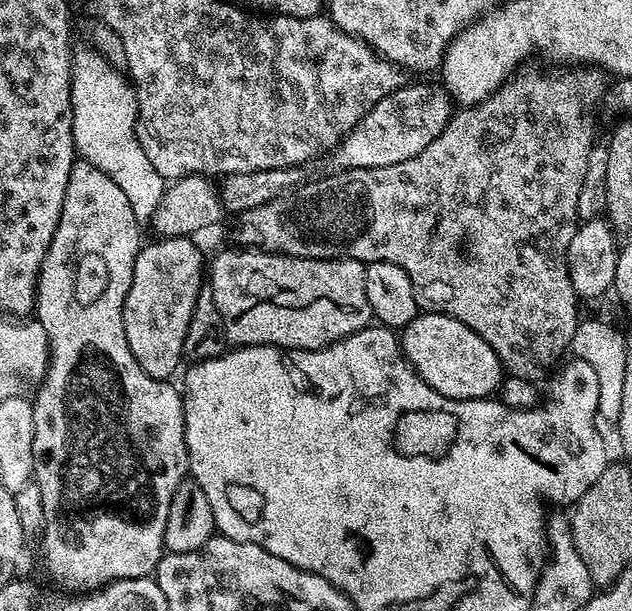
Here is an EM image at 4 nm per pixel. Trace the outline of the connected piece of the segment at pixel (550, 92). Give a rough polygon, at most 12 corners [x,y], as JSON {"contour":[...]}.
{"contour":[[596,67],[526,68],[419,155],[236,218],[241,247],[395,263],[534,383]]}

